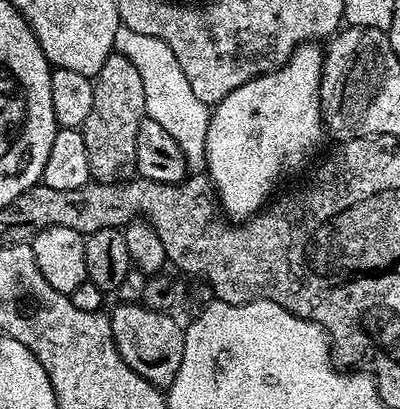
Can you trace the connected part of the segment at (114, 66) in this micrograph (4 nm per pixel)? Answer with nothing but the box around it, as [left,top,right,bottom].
[82,53,146,183]

